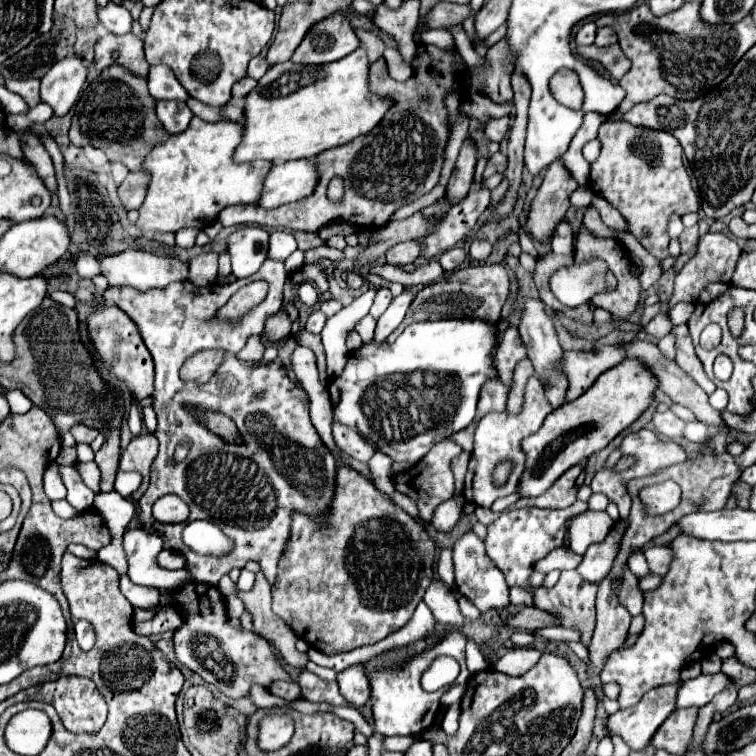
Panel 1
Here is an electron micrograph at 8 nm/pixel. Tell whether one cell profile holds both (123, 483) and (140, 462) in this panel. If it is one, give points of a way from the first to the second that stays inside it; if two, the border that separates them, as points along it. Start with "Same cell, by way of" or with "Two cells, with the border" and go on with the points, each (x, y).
Two cells, with the border (120, 469), (124, 471), (135, 471), (142, 475), (141, 486), (139, 486), (139, 489), (135, 490), (135, 492), (131, 494), (130, 498)

